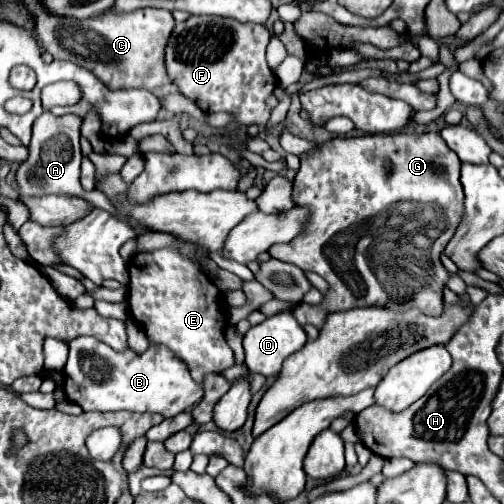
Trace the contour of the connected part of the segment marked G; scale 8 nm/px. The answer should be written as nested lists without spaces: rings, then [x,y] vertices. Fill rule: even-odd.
[[[400,132],[400,134],[386,134],[386,136],[332,138],[328,142],[322,142],[322,144],[318,144],[316,150],[312,150],[308,154],[302,154],[302,158],[300,158],[300,170],[294,178],[294,204],[302,204],[302,206],[310,208],[310,224],[292,242],[272,246],[270,256],[278,258],[282,262],[296,264],[304,270],[316,272],[330,284],[330,292],[323,295],[320,304],[315,306],[302,302],[292,309],[294,318],[298,320],[301,326],[312,324],[320,330],[328,310],[338,312],[338,310],[350,310],[350,308],[358,308],[358,306],[384,306],[384,308],[392,308],[392,310],[418,308],[418,310],[424,310],[424,314],[432,314],[432,316],[442,314],[442,310],[444,310],[442,290],[446,288],[446,282],[448,282],[450,274],[442,266],[440,254],[444,252],[444,246],[452,240],[452,234],[458,230],[458,226],[464,218],[464,192],[462,192],[462,184],[460,184],[460,160],[456,158],[456,154],[452,150],[448,150],[448,146],[440,138],[440,134],[434,134],[434,132],[428,132],[428,134]]]

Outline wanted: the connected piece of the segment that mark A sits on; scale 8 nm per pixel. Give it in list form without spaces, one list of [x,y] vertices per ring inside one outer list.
[[[44,112],[40,118],[36,118],[32,126],[32,140],[28,146],[28,158],[18,166],[16,170],[16,184],[20,196],[44,196],[44,194],[66,194],[66,196],[78,196],[90,200],[94,206],[100,206],[112,216],[118,217],[115,206],[102,194],[88,194],[80,186],[80,124],[82,118],[74,114],[66,116],[54,116],[50,112]]]

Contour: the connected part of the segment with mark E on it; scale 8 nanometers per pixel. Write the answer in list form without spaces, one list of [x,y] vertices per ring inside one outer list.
[[[174,248],[140,252],[128,264],[128,306],[136,324],[146,336],[168,346],[178,358],[186,360],[190,374],[202,384],[204,374],[220,374],[234,366],[234,352],[224,340],[226,314],[220,308],[220,290],[202,274],[194,260],[182,258]]]

